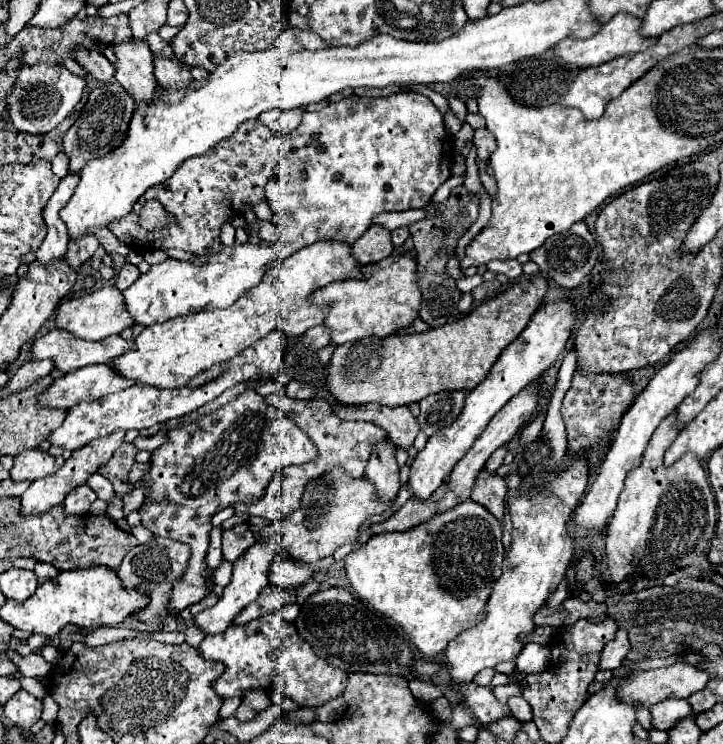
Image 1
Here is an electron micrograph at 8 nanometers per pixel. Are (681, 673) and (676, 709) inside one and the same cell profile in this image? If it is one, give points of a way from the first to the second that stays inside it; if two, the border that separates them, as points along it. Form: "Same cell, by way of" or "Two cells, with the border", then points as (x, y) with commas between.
Two cells, with the border (649, 707), (653, 706), (654, 704), (658, 704), (658, 702), (662, 702), (662, 700), (666, 701), (669, 699), (687, 699)

